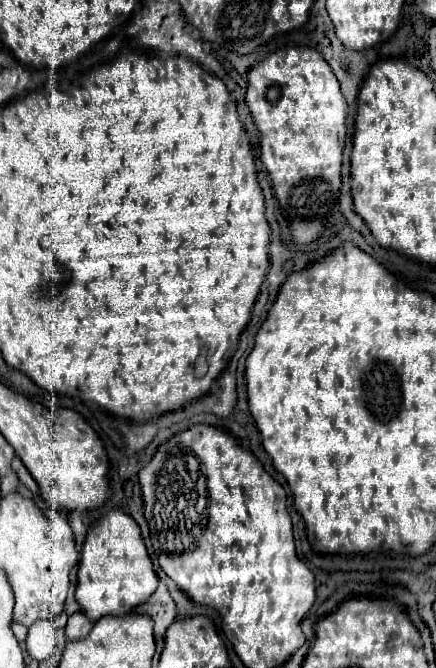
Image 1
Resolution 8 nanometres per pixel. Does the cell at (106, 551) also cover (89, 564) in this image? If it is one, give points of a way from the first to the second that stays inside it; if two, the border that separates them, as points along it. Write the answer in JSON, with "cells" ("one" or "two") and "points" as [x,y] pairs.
{"cells":"one","points":[[95,555]]}

